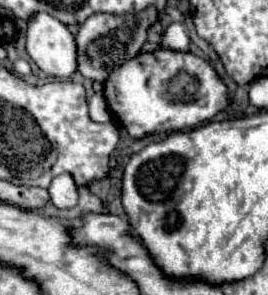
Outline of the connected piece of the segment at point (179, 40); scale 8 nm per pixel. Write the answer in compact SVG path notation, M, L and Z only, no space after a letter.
M171 24L171 26L167 26L167 30L165 30L165 34L163 34L161 46L163 46L163 48L169 48L169 50L187 52L187 50L189 50L189 36L187 36L185 26L181 26L181 24Z

